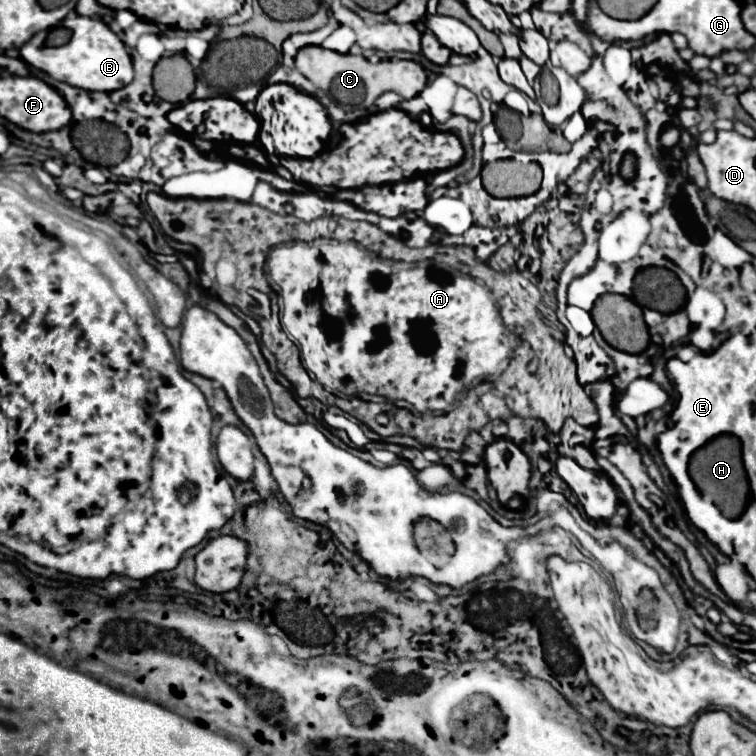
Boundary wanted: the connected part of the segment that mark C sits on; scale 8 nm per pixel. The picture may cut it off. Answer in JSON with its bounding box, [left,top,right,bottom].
[295,46,427,108]

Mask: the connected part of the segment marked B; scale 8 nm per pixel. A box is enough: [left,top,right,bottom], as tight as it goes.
[21,12,133,92]

